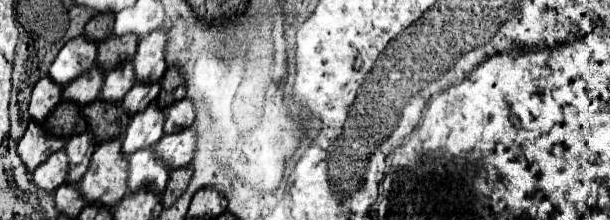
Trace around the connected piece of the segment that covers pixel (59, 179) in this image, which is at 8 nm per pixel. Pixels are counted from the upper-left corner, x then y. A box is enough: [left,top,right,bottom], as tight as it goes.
[34,149,68,193]

